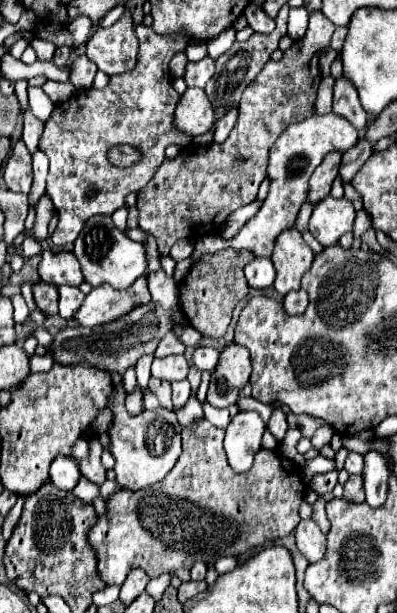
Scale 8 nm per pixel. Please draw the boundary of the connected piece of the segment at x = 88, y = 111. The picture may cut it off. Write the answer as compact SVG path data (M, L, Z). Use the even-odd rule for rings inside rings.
M133 25L135 37L139 39L139 55L137 55L137 65L135 69L115 75L109 79L109 85L105 89L87 89L75 93L69 101L55 105L53 115L45 123L45 131L39 141L39 151L47 155L49 159L49 175L47 175L47 197L53 201L59 223L57 223L57 241L61 243L75 243L79 237L79 231L83 229L83 223L93 217L93 215L111 215L119 207L125 207L125 195L131 191L141 191L155 175L157 167L165 161L165 147L175 143L179 147L189 145L193 139L177 133L171 125L175 105L179 101L179 93L173 89L173 77L169 75L167 63L177 51L185 51L183 47L187 45L183 37L179 39L165 39L151 31L151 27L145 25ZM113 145L135 145L139 151L141 159L129 167L115 167L107 159L107 153L111 151ZM87 187L99 187L95 195L87 195Z

